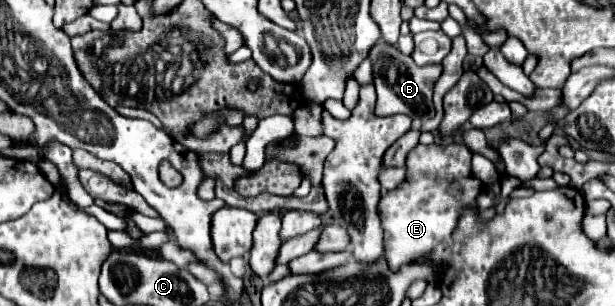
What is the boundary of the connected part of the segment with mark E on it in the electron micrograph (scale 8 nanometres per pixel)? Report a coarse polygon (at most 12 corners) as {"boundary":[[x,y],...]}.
{"boundary":[[466,144],[414,146],[378,202],[398,272],[478,210]]}

